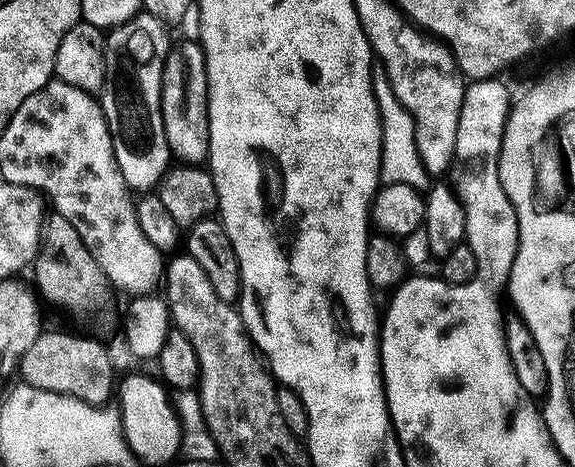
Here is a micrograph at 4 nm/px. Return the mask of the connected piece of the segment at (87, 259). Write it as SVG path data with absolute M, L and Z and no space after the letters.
M54 212L51 215L51 218L49 215L45 219L42 244L38 248L38 257L32 263L35 282L33 285L36 287L41 301L43 303L51 302L56 309L71 314L78 322L91 322L98 330L112 329L114 326L114 302L110 299L112 287L106 280L106 274L100 268L100 264L96 264L92 252L88 252L84 240L80 240L80 232L76 232L76 228L72 228L72 224L68 224L68 220L61 214Z

